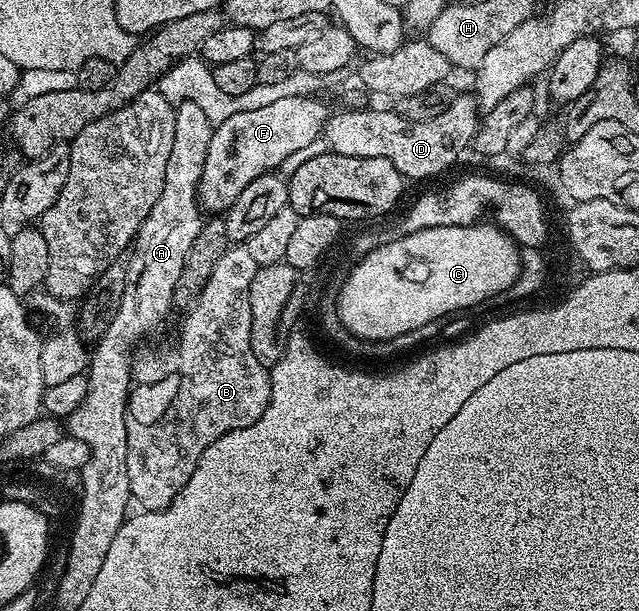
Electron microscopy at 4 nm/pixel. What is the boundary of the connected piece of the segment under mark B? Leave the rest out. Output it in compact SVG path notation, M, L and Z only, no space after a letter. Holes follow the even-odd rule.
M231 246L216 262L202 292L185 309L182 329L174 348L163 356L150 352L137 357L132 380L137 385L130 393L129 412L126 418L126 461L128 462L128 486L133 503L147 512L159 512L174 501L176 494L192 478L198 459L224 434L252 426L270 405L270 373L267 365L256 358L252 350L252 306L250 287L256 278L259 264L248 254L245 246ZM169 380L178 380L170 392Z

